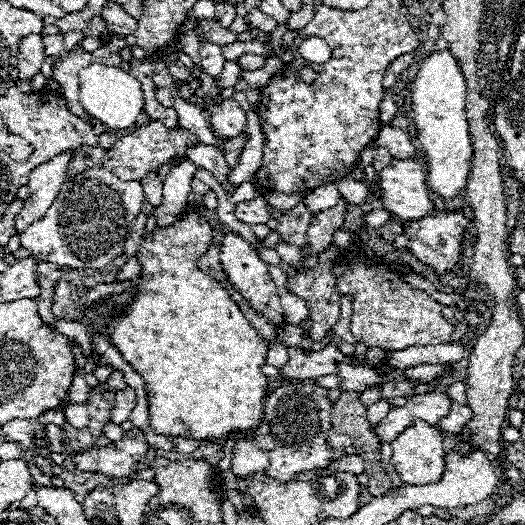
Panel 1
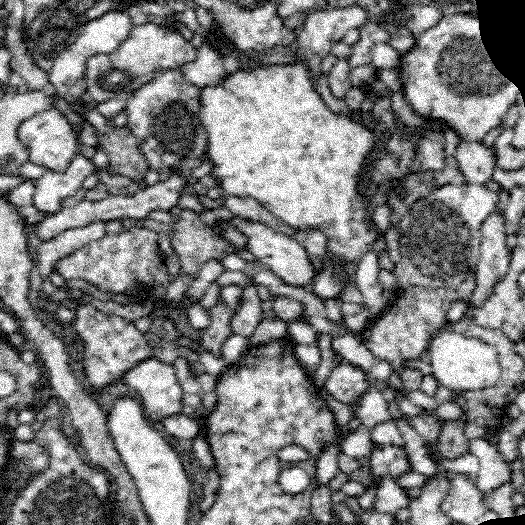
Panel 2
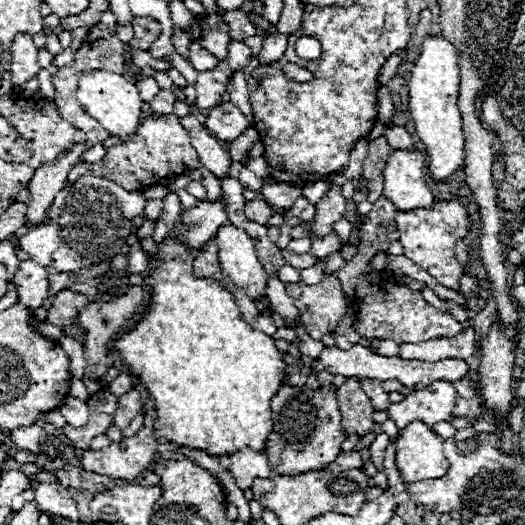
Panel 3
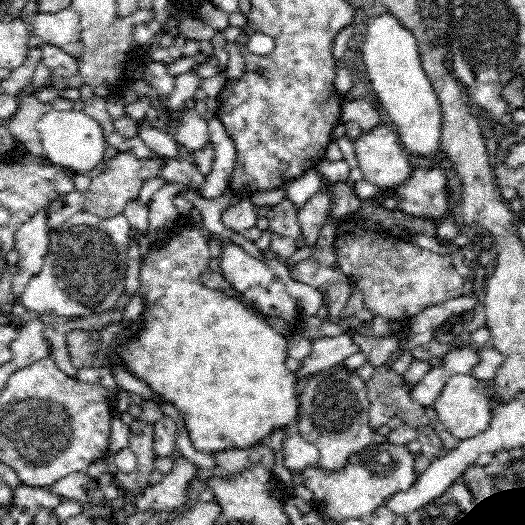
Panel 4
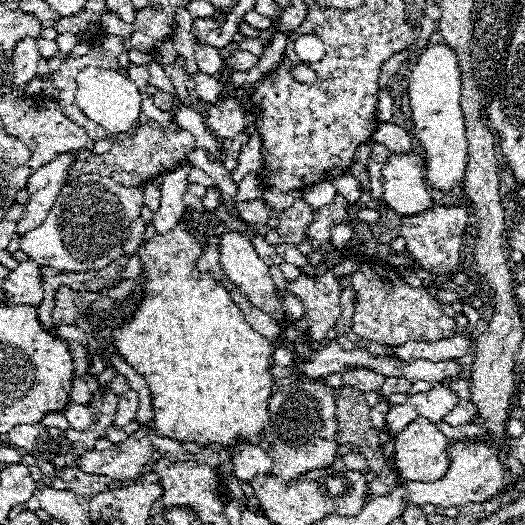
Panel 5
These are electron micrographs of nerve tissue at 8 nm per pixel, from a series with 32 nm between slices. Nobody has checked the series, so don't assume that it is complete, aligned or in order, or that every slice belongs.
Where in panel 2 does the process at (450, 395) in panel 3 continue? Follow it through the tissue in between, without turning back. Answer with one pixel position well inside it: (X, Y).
(52, 188)

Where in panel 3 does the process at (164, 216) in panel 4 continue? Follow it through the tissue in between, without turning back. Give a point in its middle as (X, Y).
(172, 208)

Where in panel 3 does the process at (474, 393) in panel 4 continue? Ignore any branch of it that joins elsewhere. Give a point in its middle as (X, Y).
(419, 453)

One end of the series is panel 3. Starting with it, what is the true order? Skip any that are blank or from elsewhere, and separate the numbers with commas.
3, 2, 5, 1, 4

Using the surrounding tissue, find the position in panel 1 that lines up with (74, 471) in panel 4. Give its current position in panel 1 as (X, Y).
(27, 416)

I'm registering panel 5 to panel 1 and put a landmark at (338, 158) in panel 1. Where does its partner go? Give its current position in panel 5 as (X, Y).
(336, 157)

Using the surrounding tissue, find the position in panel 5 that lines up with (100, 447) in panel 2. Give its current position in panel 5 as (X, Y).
(479, 146)

